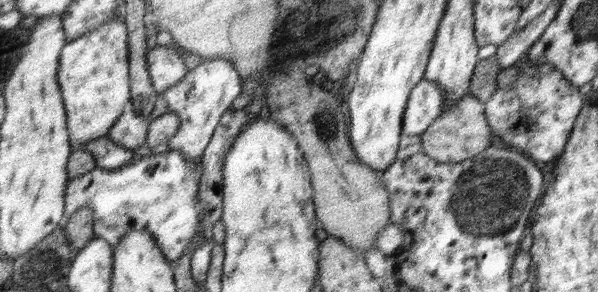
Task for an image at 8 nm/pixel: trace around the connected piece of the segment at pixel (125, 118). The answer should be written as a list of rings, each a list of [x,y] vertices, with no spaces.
[[[128,103],[107,136],[119,146],[135,150],[146,144],[150,124],[151,120],[136,115],[132,104]]]

